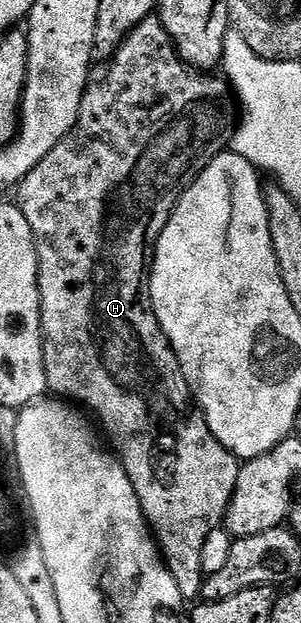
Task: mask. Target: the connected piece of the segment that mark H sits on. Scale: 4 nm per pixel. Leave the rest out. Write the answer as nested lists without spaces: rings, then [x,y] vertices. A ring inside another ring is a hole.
[[[153,17],[142,21],[122,41],[122,45],[112,56],[101,79],[93,78],[84,90],[82,105],[78,113],[78,121],[21,183],[18,184],[20,199],[18,206],[30,221],[30,229],[36,235],[36,252],[38,253],[38,289],[40,290],[40,308],[42,309],[42,333],[44,334],[44,364],[46,365],[46,381],[48,391],[64,401],[79,405],[85,412],[96,414],[95,422],[99,430],[112,442],[111,450],[120,464],[126,469],[126,477],[130,477],[130,485],[134,485],[134,493],[138,493],[138,501],[142,505],[144,520],[152,531],[152,537],[164,557],[170,577],[174,577],[174,585],[178,585],[178,593],[186,601],[200,599],[200,590],[206,578],[204,571],[204,546],[208,538],[224,522],[230,501],[238,485],[238,473],[242,466],[241,460],[223,447],[210,433],[210,425],[206,425],[206,417],[196,406],[192,390],[186,377],[180,372],[180,362],[158,321],[152,312],[150,297],[150,276],[152,275],[152,259],[156,256],[156,242],[166,229],[178,201],[186,193],[186,189],[229,146],[234,124],[238,119],[238,103],[227,80],[216,73],[197,71],[180,60],[176,48],[172,46],[172,38],[166,33],[162,21]]]

